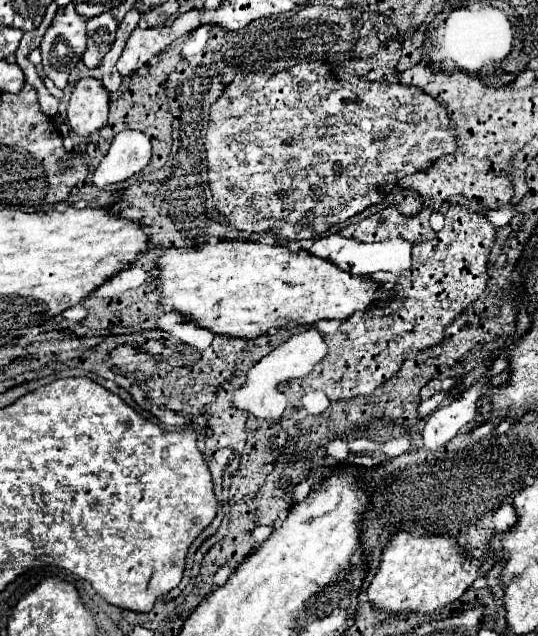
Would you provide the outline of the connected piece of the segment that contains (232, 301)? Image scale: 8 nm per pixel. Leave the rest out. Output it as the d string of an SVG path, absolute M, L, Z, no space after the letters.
M214 239L190 249L170 247L158 259L156 271L160 273L154 279L154 289L158 303L164 309L188 315L188 319L192 319L196 327L204 327L212 333L230 337L254 339L260 333L266 333L268 329L310 325L320 319L346 319L356 311L368 309L374 301L390 297L390 293L380 291L374 281L366 277L348 275L346 271L320 257L310 255L308 251L290 251L282 245L264 245L244 239Z

